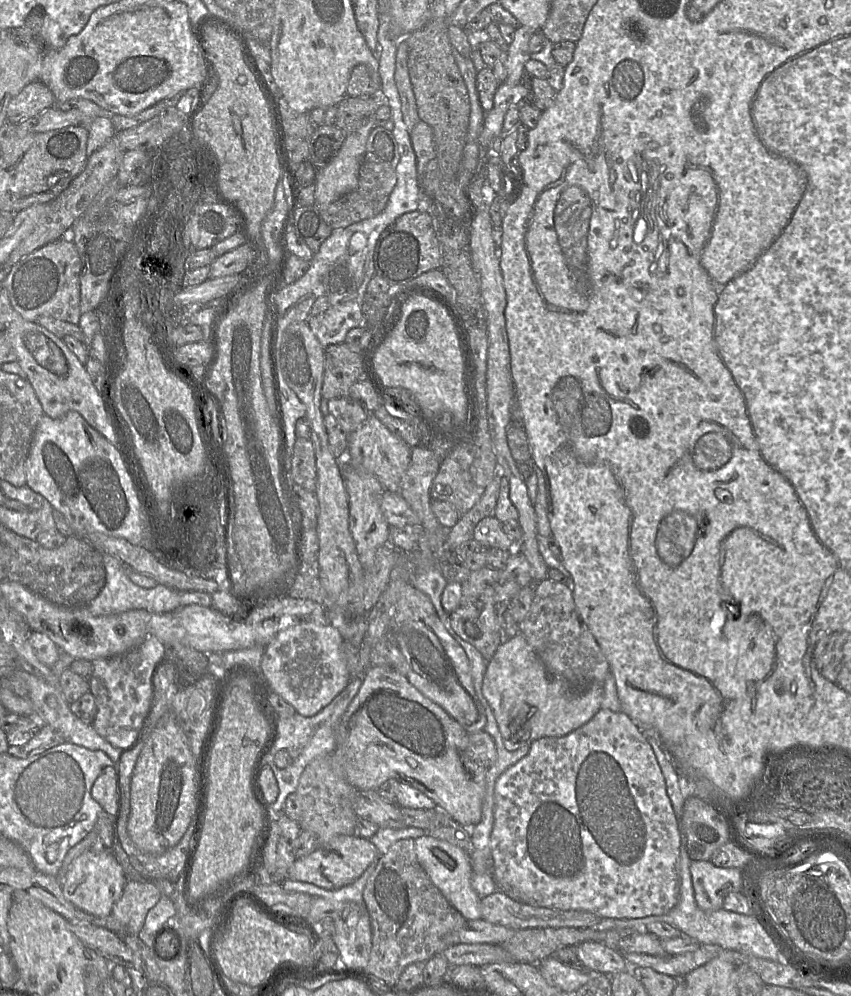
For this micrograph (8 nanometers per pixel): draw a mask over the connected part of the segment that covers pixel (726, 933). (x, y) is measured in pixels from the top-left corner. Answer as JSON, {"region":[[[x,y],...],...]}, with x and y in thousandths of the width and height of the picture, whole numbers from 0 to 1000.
{"region":[[[800,840],[800,849],[799,849],[799,855],[798,855],[798,860],[796,863],[796,878],[797,878],[797,882],[798,882],[798,904],[797,907],[784,917],[778,918],[778,919],[769,919],[769,920],[760,920],[757,922],[749,922],[749,923],[720,923],[720,922],[709,922],[706,923],[706,925],[699,930],[699,931],[691,931],[691,932],[700,932],[703,934],[731,934],[731,933],[743,933],[747,936],[760,936],[759,935],[759,930],[766,926],[783,926],[785,928],[787,928],[788,930],[796,932],[797,934],[800,935],[801,939],[808,940],[811,942],[814,942],[817,944],[819,944],[824,949],[845,949],[852,953],[858,953],[858,954],[863,954],[863,955],[867,955],[871,957],[875,957],[879,959],[884,959],[887,961],[892,961],[892,962],[898,962],[901,964],[906,964],[906,965],[914,965],[914,953],[913,950],[911,949],[910,945],[907,944],[906,940],[900,936],[900,934],[898,933],[898,931],[894,929],[894,927],[891,925],[891,923],[886,920],[886,919],[874,919],[874,918],[868,918],[868,917],[864,917],[861,915],[854,915],[851,913],[845,913],[845,914],[825,914],[824,912],[820,911],[818,904],[817,904],[817,900],[816,900],[816,894],[814,894],[814,889],[813,889],[813,883],[812,883],[812,877],[811,877],[811,867],[812,867],[813,863],[810,861],[807,853],[805,848],[803,847],[803,841]]]}

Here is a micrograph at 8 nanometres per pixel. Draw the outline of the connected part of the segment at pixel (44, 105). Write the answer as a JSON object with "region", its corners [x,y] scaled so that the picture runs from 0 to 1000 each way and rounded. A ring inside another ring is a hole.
{"region":[[[47,80],[31,85],[8,108],[8,123],[22,124],[65,106],[61,91]]]}

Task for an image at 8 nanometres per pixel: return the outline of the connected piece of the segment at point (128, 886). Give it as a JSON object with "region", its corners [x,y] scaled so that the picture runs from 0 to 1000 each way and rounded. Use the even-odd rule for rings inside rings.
{"region":[[[149,884],[130,918],[146,929],[149,938],[162,939],[174,915],[188,902],[189,896],[180,884]]]}

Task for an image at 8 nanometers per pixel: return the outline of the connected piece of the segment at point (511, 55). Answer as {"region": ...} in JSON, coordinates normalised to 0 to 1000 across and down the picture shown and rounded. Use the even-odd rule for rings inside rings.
{"region":[[[609,26],[604,39],[597,47],[596,77],[592,83],[608,85],[617,81],[617,64],[623,59],[622,41],[631,30],[624,27]]]}

